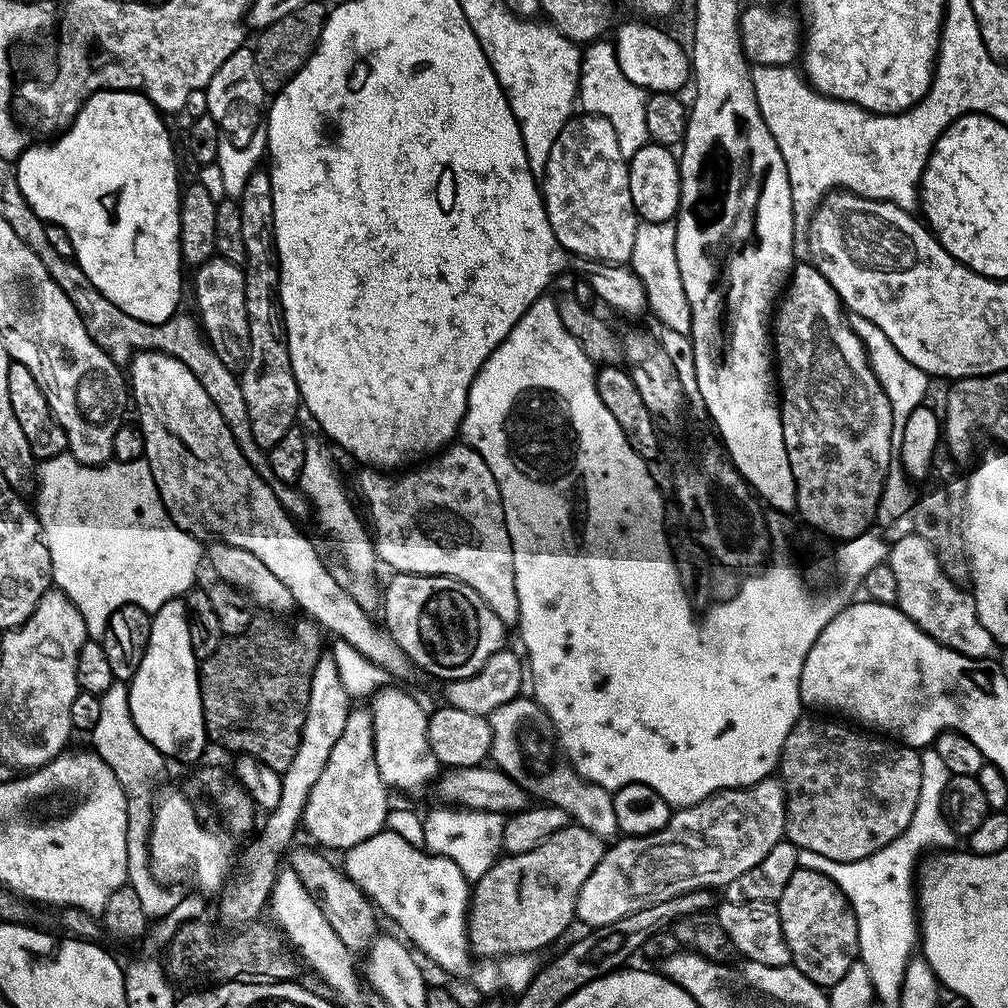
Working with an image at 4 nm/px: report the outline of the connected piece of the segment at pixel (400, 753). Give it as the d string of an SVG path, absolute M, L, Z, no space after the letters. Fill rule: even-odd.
M383 687L370 700L378 774L389 789L420 792L438 776L434 750L430 750L428 741L429 713L424 712L423 706L410 693L394 687Z

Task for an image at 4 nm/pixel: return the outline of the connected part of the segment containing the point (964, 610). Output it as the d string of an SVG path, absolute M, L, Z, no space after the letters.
M909 534L901 540L893 539L886 562L898 581L896 604L925 634L963 656L988 658L993 655L994 641L986 634L986 626L978 622L976 601L965 589L946 578L938 558L934 558L934 550L922 537Z

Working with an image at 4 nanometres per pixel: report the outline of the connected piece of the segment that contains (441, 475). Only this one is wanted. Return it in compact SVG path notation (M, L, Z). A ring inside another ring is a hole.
M453 442L435 453L433 464L413 467L413 472L389 474L371 466L363 469L360 476L360 492L368 503L366 520L376 545L376 555L392 567L393 573L413 572L419 576L449 576L474 590L502 618L505 626L520 622L518 590L514 586L514 554L508 527L504 525L504 507L490 474L490 466L466 443Z

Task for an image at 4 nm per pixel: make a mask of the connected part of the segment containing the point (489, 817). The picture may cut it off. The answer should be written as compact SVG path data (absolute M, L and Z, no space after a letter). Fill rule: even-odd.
M440 806L429 816L423 817L424 822L424 848L431 855L450 858L458 870L469 882L475 882L490 870L490 866L497 863L504 843L502 830L504 829L505 813L474 810L463 806Z

